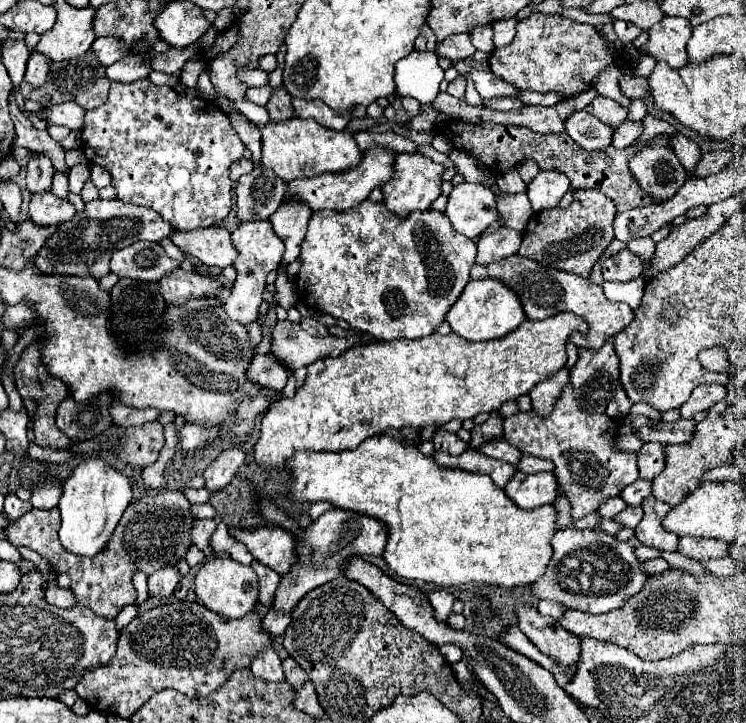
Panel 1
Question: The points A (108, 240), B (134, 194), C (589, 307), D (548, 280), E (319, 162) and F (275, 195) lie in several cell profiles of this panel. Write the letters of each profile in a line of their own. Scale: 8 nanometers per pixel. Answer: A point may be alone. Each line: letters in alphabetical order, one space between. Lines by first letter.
A
B
C D
E
F

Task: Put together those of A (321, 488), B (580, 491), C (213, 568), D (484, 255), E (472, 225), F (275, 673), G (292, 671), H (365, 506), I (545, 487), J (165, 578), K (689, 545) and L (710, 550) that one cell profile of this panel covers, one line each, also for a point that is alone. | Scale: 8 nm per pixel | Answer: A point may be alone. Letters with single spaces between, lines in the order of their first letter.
A H
B
C
D
E
F
G
I
J
K L

